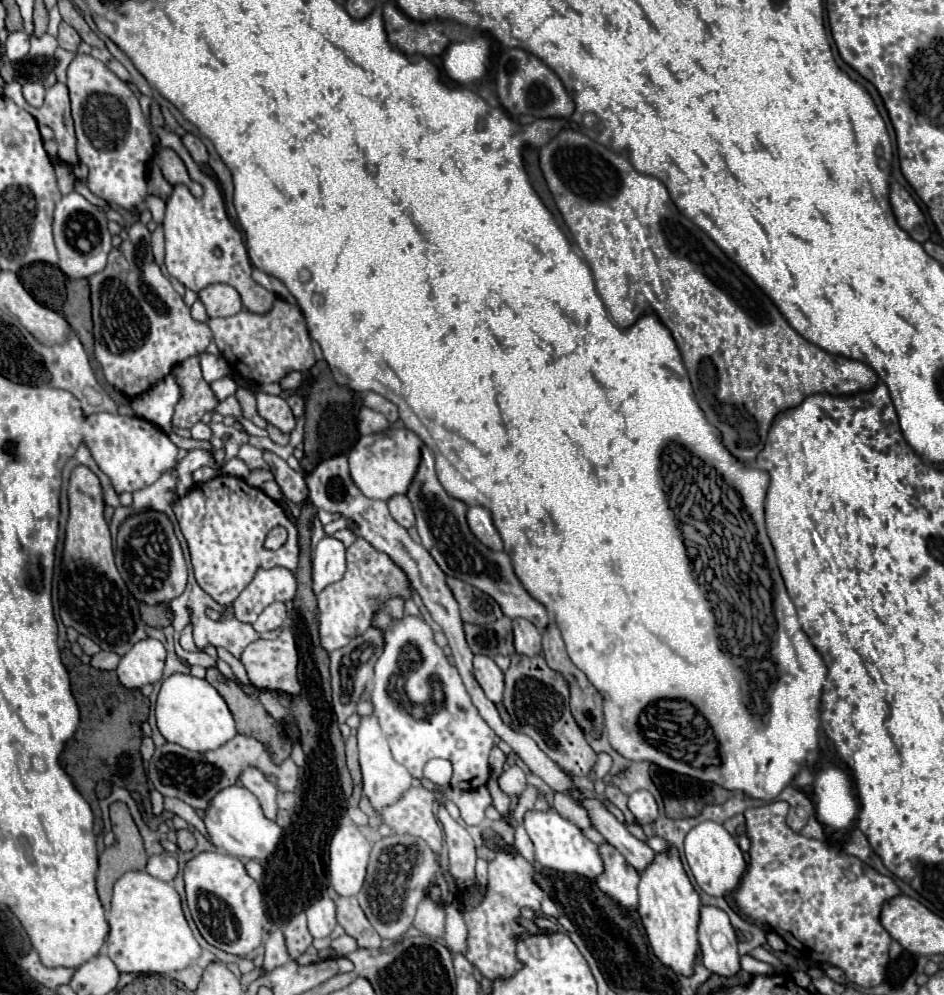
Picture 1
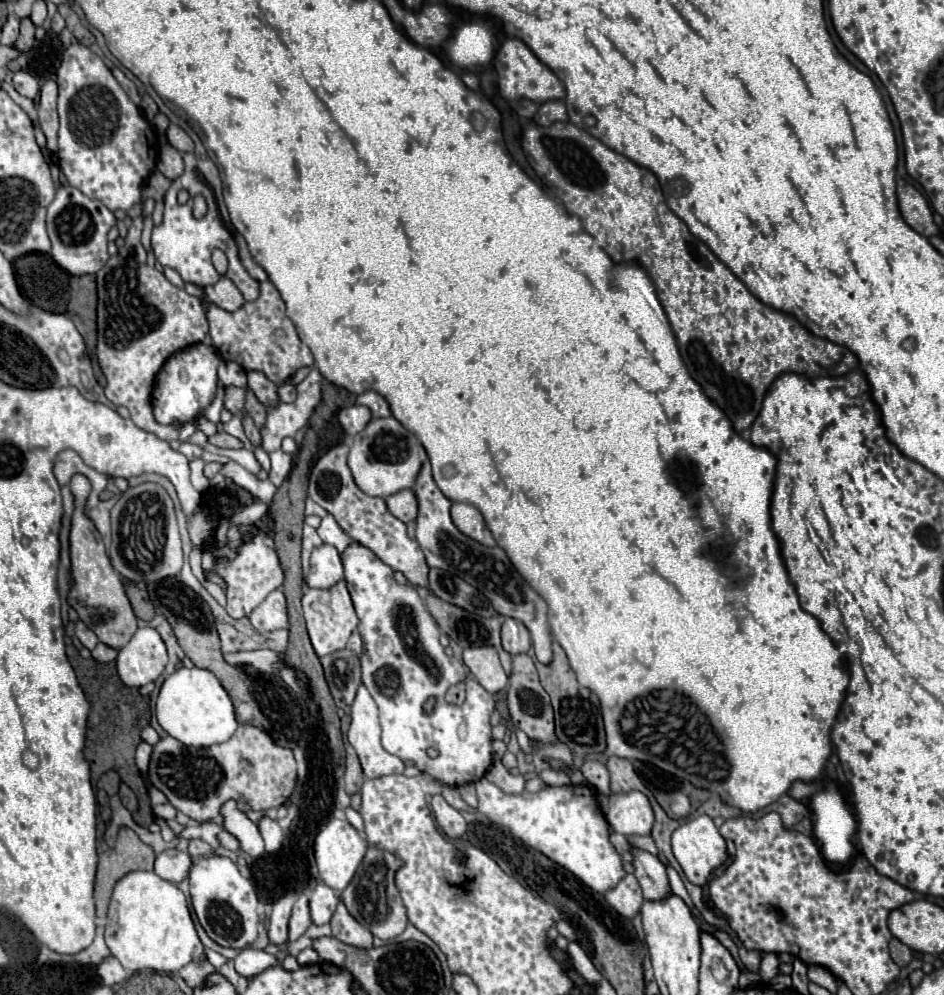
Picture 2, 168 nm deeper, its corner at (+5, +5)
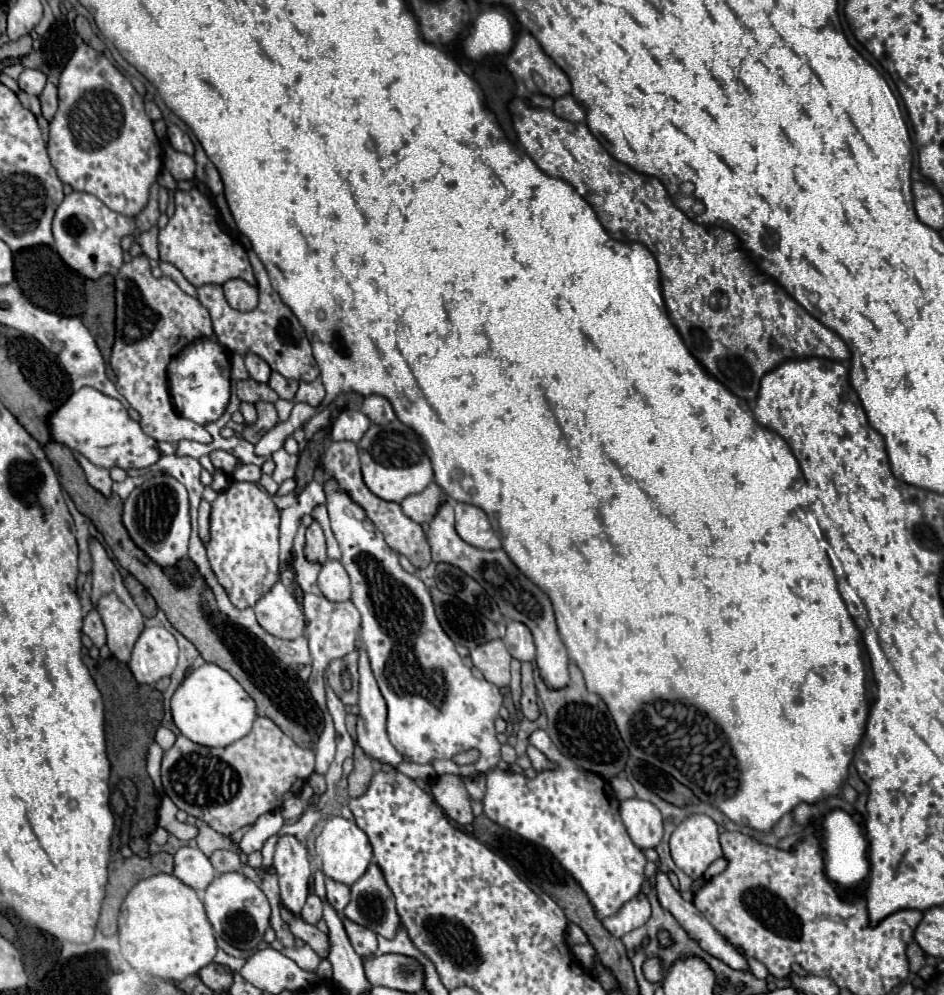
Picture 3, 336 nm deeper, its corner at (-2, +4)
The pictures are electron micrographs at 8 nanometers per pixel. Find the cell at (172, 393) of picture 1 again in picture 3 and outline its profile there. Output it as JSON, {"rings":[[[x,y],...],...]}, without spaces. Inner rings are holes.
{"rings":[[[201,338],[197,342],[191,342],[177,358],[173,358],[173,362],[169,362],[169,370],[167,370],[169,394],[177,414],[203,426],[219,420],[227,410],[229,396],[231,396],[229,370],[231,370],[229,354],[219,342],[211,338]]]}

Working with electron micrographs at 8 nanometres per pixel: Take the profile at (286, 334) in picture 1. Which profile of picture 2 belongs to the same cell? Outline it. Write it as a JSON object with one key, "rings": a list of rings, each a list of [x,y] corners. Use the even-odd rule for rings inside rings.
{"rings":[[[270,281],[262,283],[262,295],[256,301],[244,303],[238,311],[228,313],[212,305],[206,315],[212,345],[218,349],[224,361],[234,361],[244,371],[260,371],[272,383],[282,383],[300,367],[314,365],[312,351],[300,341],[292,321],[286,317],[286,303]]]}

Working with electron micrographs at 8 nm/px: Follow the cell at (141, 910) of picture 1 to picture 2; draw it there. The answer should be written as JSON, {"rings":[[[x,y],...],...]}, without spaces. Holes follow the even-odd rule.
{"rings":[[[154,871],[126,873],[116,883],[108,907],[104,939],[110,953],[128,971],[154,969],[160,973],[176,973],[184,965],[198,961],[204,951],[190,919],[184,893]]]}

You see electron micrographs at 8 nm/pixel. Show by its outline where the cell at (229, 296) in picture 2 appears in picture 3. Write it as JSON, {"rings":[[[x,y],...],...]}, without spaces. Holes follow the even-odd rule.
{"rings":[[[241,278],[225,282],[223,290],[225,290],[225,298],[227,298],[229,306],[235,308],[235,310],[247,312],[247,310],[257,308],[257,304],[259,304],[259,290],[257,290],[257,286],[249,284],[249,282],[241,280]]]}

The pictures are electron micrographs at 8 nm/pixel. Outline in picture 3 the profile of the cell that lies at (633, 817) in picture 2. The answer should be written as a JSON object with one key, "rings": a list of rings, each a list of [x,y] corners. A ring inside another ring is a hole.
{"rings":[[[631,798],[621,802],[621,818],[629,838],[641,850],[655,848],[663,838],[663,820],[655,804]]]}

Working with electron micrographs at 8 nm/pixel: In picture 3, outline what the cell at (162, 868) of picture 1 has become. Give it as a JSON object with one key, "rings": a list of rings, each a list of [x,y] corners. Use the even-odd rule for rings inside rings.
{"rings":[[[183,846],[175,854],[175,876],[187,886],[195,888],[197,892],[205,892],[205,888],[209,886],[209,882],[213,882],[217,872],[199,848]]]}

